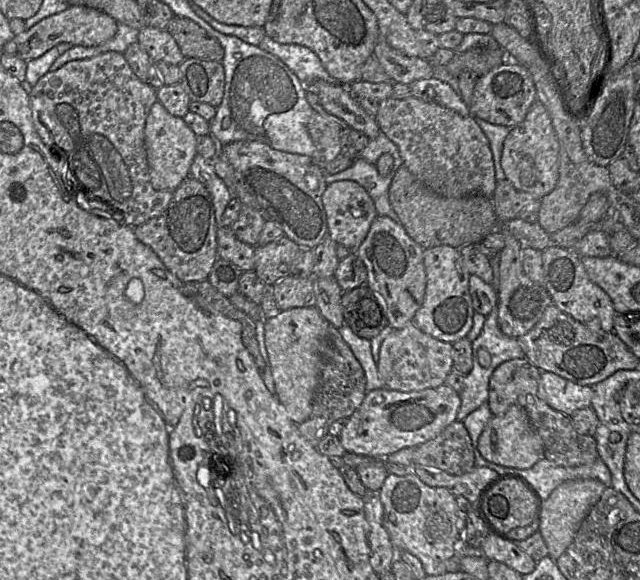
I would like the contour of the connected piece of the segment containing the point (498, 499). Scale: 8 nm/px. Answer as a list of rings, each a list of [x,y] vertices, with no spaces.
[[[509,477],[487,493],[482,508],[497,529],[510,532],[532,524],[536,505],[537,495],[529,484]]]

